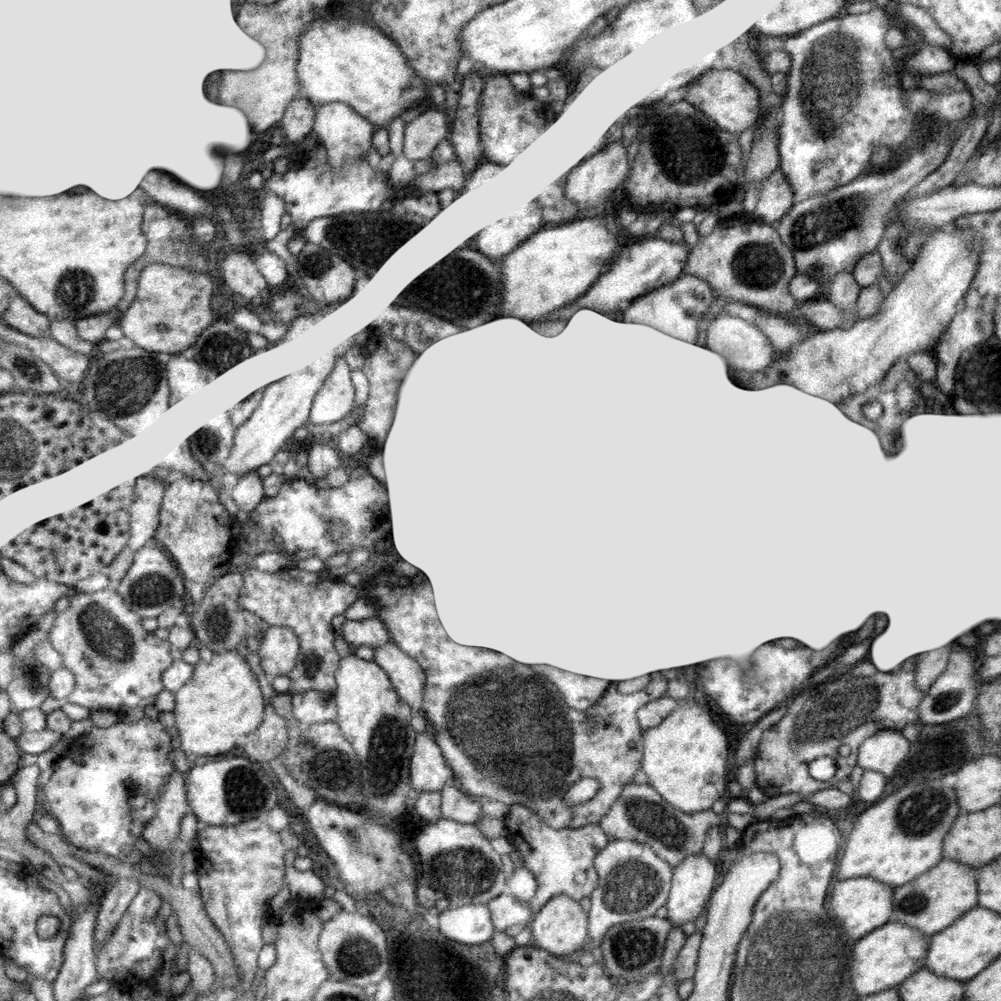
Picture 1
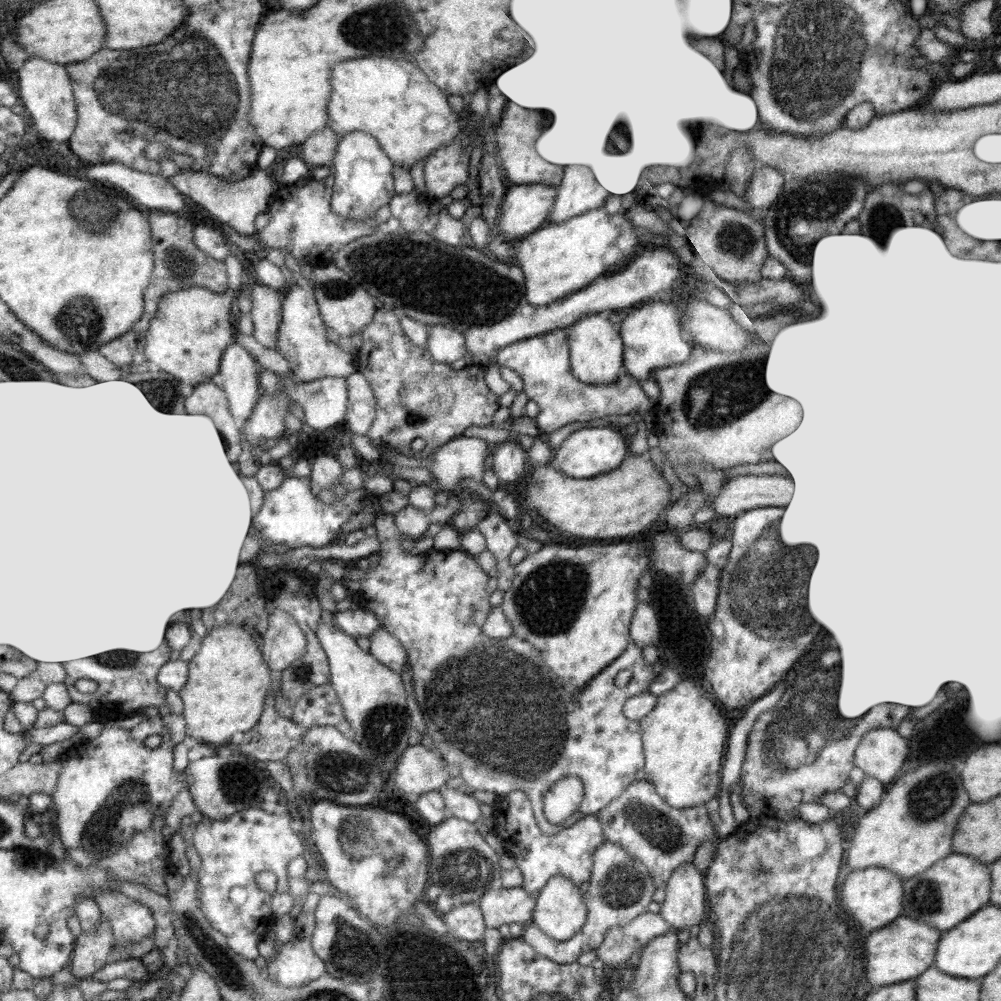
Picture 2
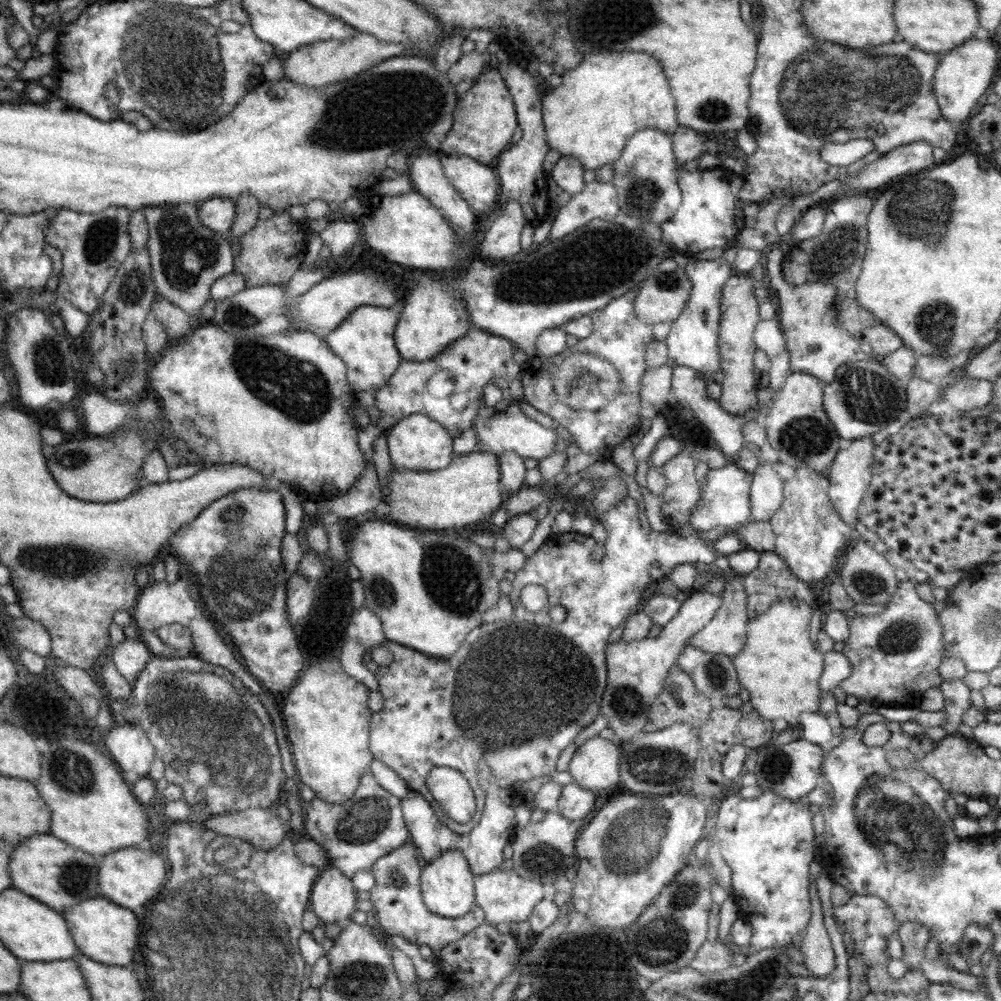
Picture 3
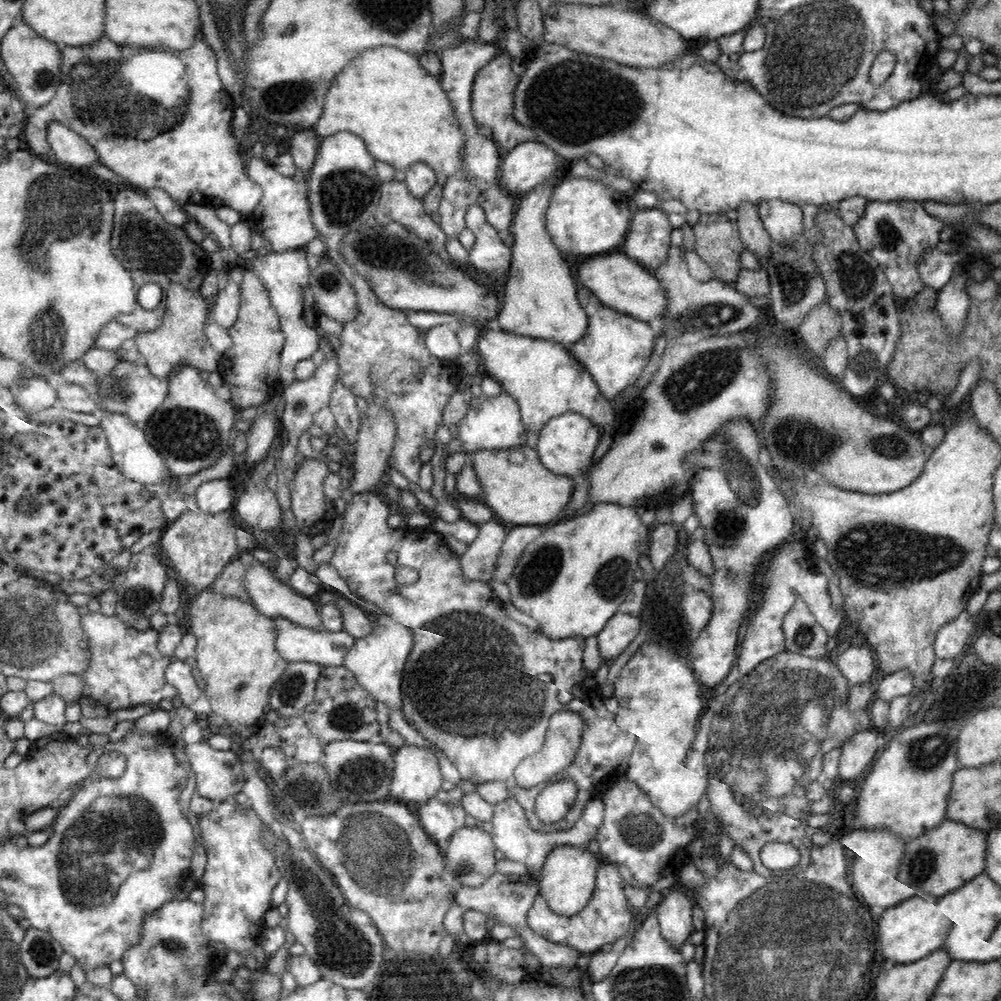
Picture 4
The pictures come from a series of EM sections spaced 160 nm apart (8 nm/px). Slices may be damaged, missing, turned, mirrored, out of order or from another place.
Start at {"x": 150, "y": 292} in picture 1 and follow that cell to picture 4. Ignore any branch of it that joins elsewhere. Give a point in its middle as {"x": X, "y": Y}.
{"x": 180, "y": 340}

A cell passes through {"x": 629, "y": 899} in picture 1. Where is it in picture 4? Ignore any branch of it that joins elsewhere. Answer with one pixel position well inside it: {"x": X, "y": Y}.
{"x": 608, "y": 917}

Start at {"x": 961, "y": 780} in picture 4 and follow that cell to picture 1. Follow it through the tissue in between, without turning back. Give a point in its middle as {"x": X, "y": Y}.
{"x": 976, "y": 839}

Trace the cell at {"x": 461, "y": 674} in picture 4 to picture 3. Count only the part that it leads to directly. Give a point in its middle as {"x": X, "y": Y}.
{"x": 515, "y": 701}

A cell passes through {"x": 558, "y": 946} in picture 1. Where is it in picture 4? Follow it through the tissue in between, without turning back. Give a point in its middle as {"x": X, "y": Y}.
{"x": 569, "y": 875}

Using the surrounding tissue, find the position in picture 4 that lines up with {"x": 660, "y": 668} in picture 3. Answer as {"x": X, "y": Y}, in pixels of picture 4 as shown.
{"x": 352, "y": 674}

